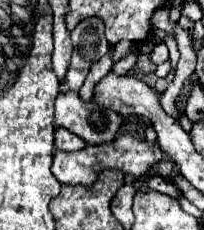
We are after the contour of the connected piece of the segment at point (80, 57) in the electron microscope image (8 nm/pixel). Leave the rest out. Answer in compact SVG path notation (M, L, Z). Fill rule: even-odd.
M86 18L72 30L72 62L60 84L60 92L78 92L86 80L90 66L100 60L108 50L110 44L104 36L104 24L100 18Z

